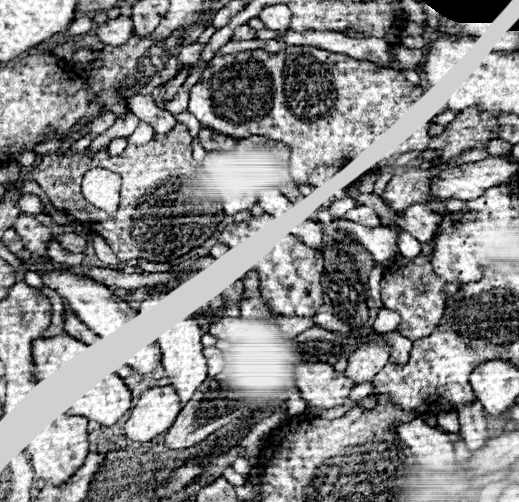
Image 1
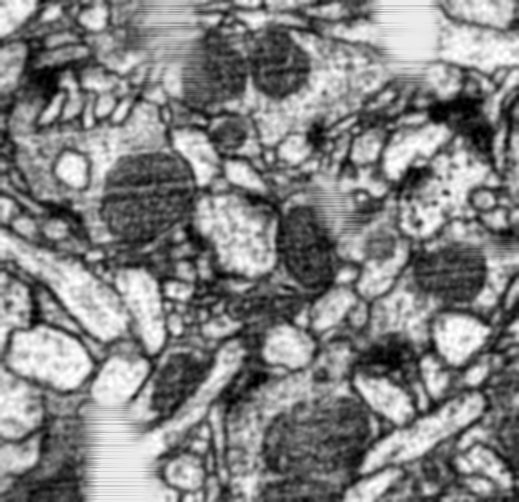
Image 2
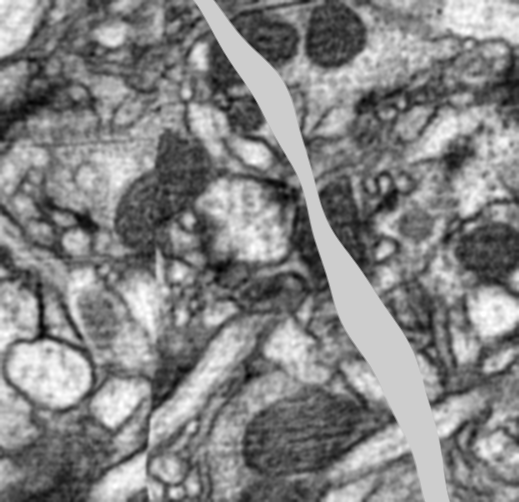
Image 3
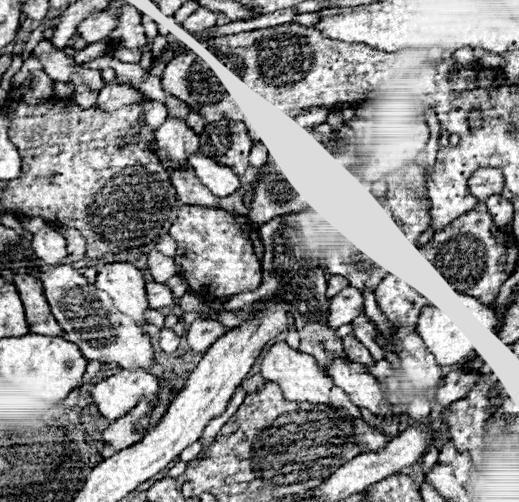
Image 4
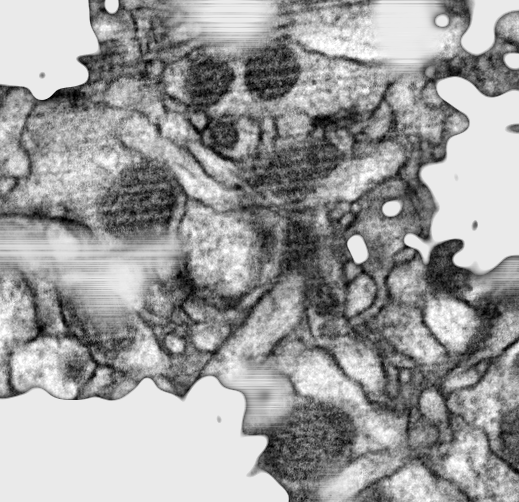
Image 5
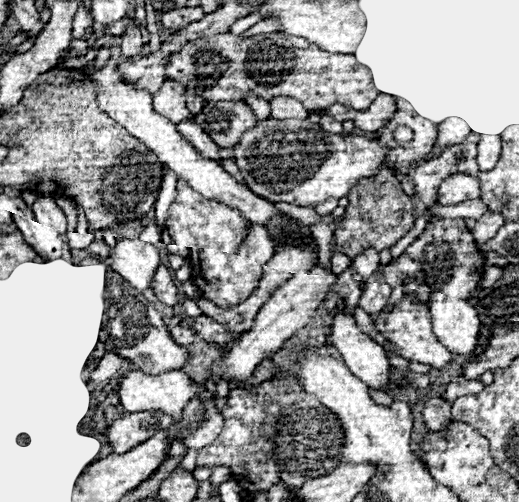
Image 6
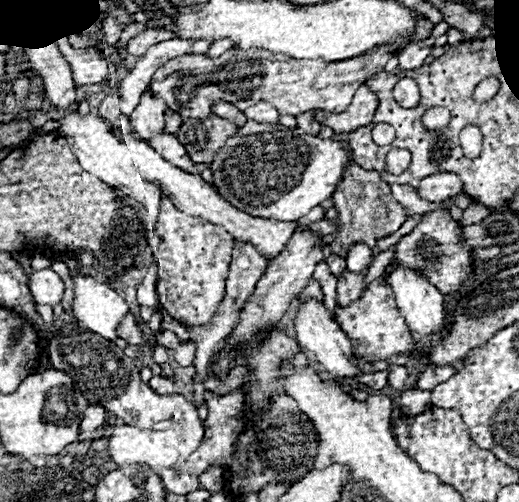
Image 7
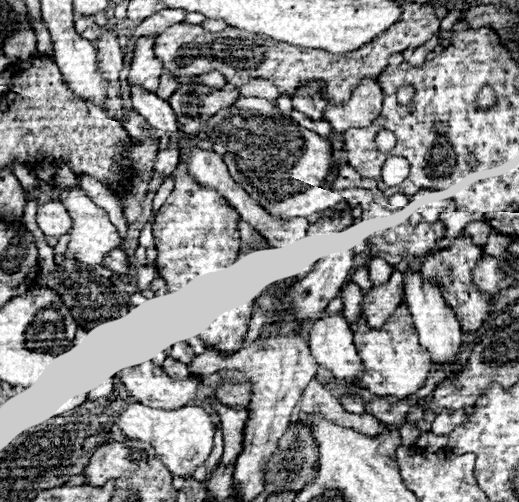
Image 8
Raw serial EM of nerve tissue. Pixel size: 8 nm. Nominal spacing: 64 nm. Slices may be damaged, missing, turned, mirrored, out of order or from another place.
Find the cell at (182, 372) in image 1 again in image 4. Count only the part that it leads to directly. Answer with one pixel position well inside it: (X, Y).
(125, 283)

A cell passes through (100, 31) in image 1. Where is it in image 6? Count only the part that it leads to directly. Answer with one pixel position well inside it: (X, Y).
(109, 7)

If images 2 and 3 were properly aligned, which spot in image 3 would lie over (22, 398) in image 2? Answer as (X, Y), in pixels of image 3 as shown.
(23, 411)

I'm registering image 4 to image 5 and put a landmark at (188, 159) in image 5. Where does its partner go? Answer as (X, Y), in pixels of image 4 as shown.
(183, 163)

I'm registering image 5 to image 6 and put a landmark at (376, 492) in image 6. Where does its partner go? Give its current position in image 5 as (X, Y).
(377, 490)

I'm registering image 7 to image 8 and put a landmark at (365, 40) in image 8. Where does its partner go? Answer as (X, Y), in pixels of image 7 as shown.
(360, 44)

